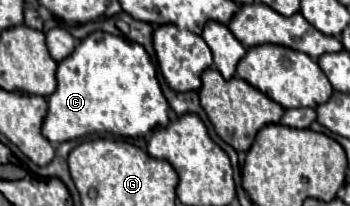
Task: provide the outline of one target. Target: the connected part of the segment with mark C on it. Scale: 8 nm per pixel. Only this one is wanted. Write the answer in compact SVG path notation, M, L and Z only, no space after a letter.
M94 31L74 47L74 51L58 63L58 87L48 97L48 115L42 125L42 135L52 141L70 141L88 133L116 133L122 137L144 137L156 127L168 125L168 101L156 79L156 67L146 49L122 35Z

